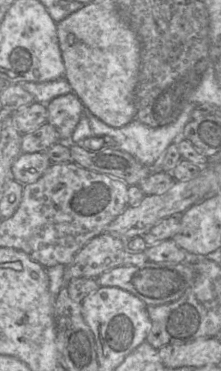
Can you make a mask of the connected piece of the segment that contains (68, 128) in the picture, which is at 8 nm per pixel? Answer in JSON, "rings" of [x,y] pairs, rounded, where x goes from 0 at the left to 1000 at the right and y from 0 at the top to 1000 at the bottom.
{"rings":[[[335,251],[262,259],[213,280],[217,332],[267,356],[276,380],[326,380],[321,367],[380,307],[380,283]]]}

